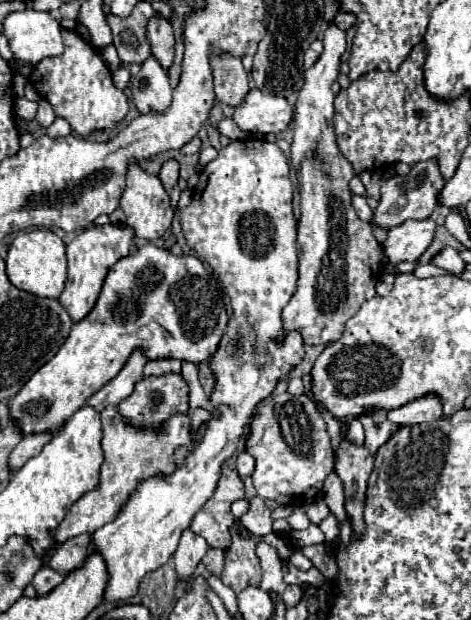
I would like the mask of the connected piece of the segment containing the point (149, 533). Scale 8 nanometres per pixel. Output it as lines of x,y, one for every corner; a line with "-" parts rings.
243,139
231,141
227,147
219,151
219,157
211,161
199,175
199,185
193,189
191,205
179,211
181,227
187,245
209,263
209,267
217,273
223,287
227,287
233,319
229,321
225,335
217,347
217,353
211,357
209,367
217,379
217,391
211,395
211,403
221,411
221,417
215,419
209,411
195,409
191,411
191,427
197,429
203,421
207,421
207,431
201,443
195,447
193,455
189,455
187,465
177,469
167,477
151,477
143,481
137,491
131,495
127,505
121,509
113,523
103,525
91,535
89,555
99,553
109,571
109,581
105,587
103,601
115,603
131,599
137,593
139,581
145,573
159,569
169,561
169,557
177,551
179,537
189,527
193,515
205,505
205,501
213,495
221,471
221,463
225,463
243,435
243,425
251,419
255,407
271,395
281,375
289,373
305,355
303,339
299,333
289,333
283,343
275,343
273,339
281,333
281,311
289,303
295,293
297,283
297,219
293,215
293,185
289,179
289,163
283,151
269,141
259,139

